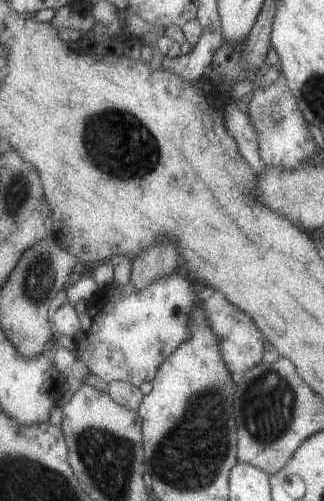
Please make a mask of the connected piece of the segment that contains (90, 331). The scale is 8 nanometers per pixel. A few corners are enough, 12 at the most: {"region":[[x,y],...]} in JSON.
{"region":[[181,268],[90,299],[74,352],[107,384],[151,382],[202,295]]}

